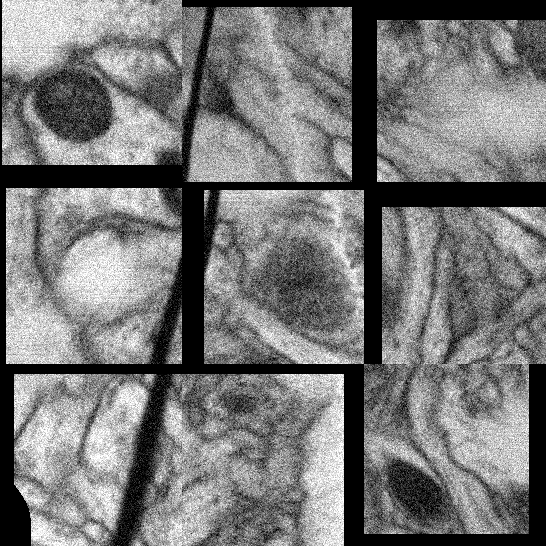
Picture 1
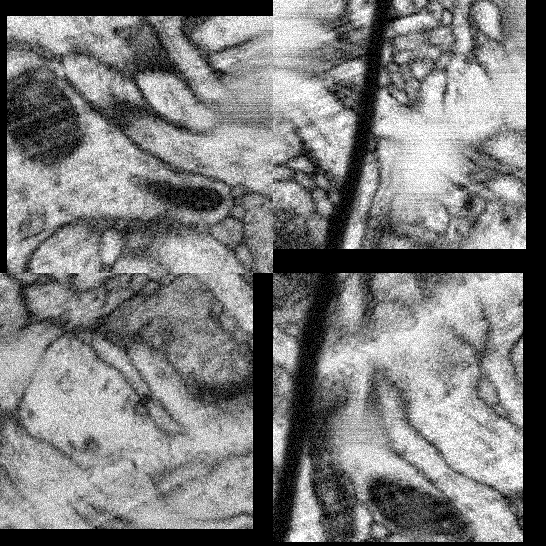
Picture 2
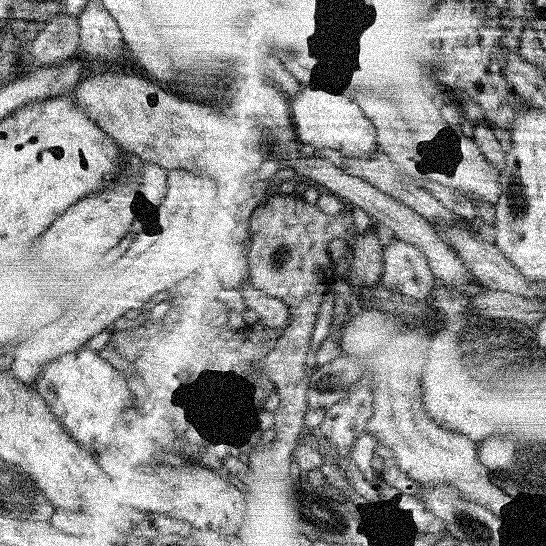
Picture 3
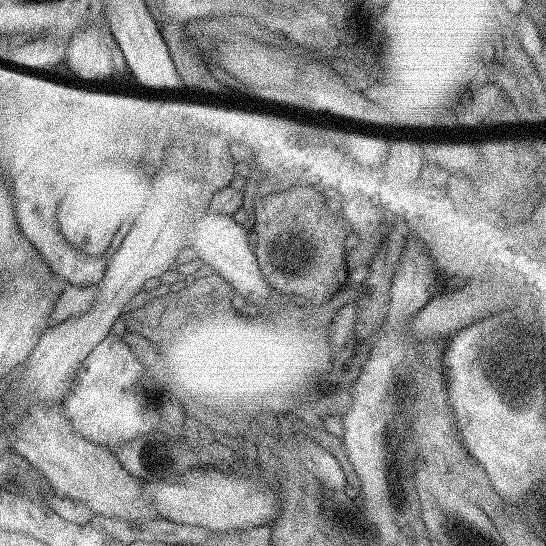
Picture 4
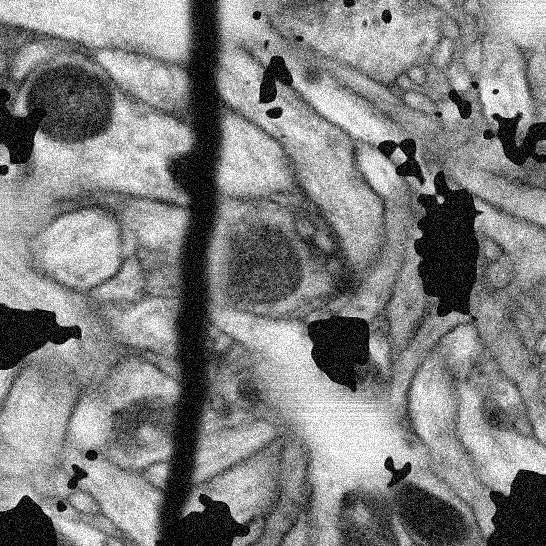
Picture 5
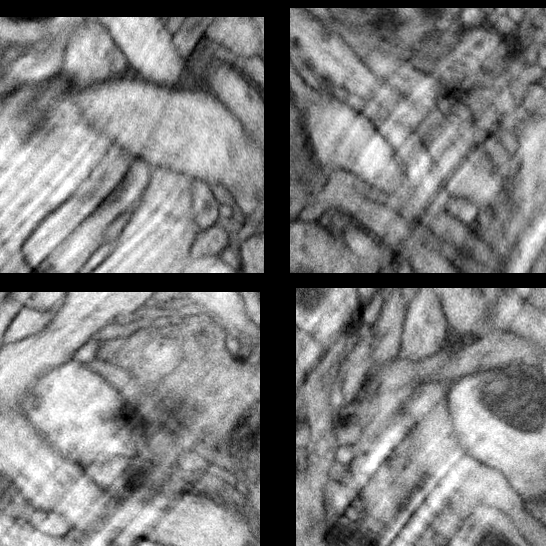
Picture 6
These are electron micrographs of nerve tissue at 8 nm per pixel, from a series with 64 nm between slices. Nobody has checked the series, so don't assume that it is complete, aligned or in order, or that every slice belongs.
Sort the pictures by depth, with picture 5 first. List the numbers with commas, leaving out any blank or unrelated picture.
5, 1, 2, 4, 6, 3

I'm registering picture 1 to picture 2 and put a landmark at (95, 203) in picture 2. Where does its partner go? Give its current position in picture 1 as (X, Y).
(126, 204)

